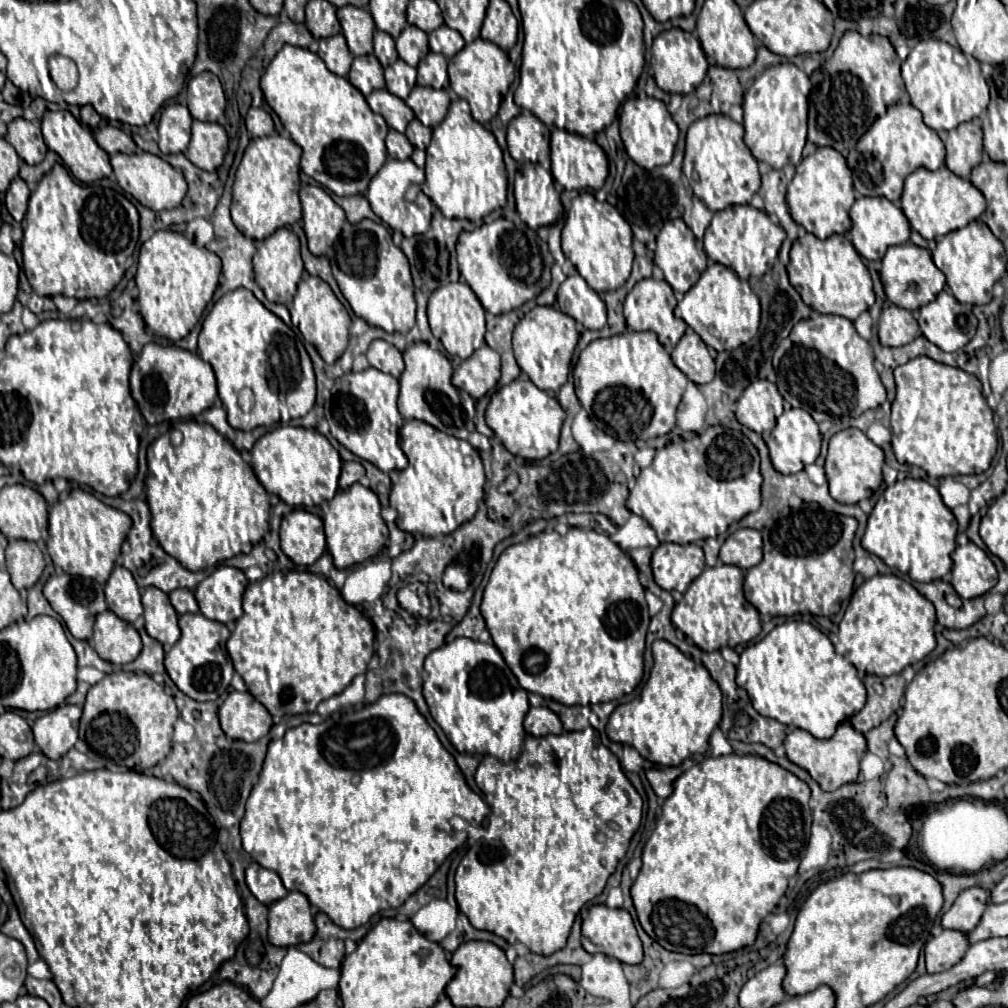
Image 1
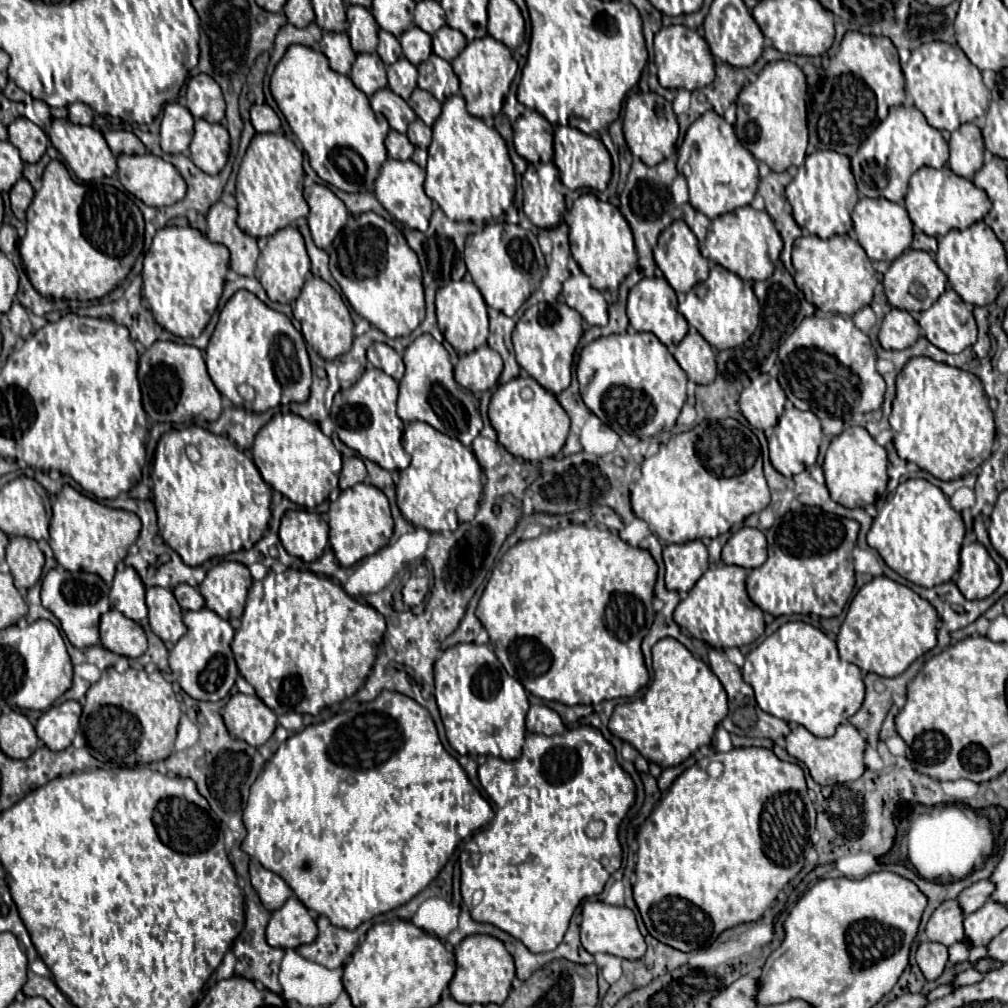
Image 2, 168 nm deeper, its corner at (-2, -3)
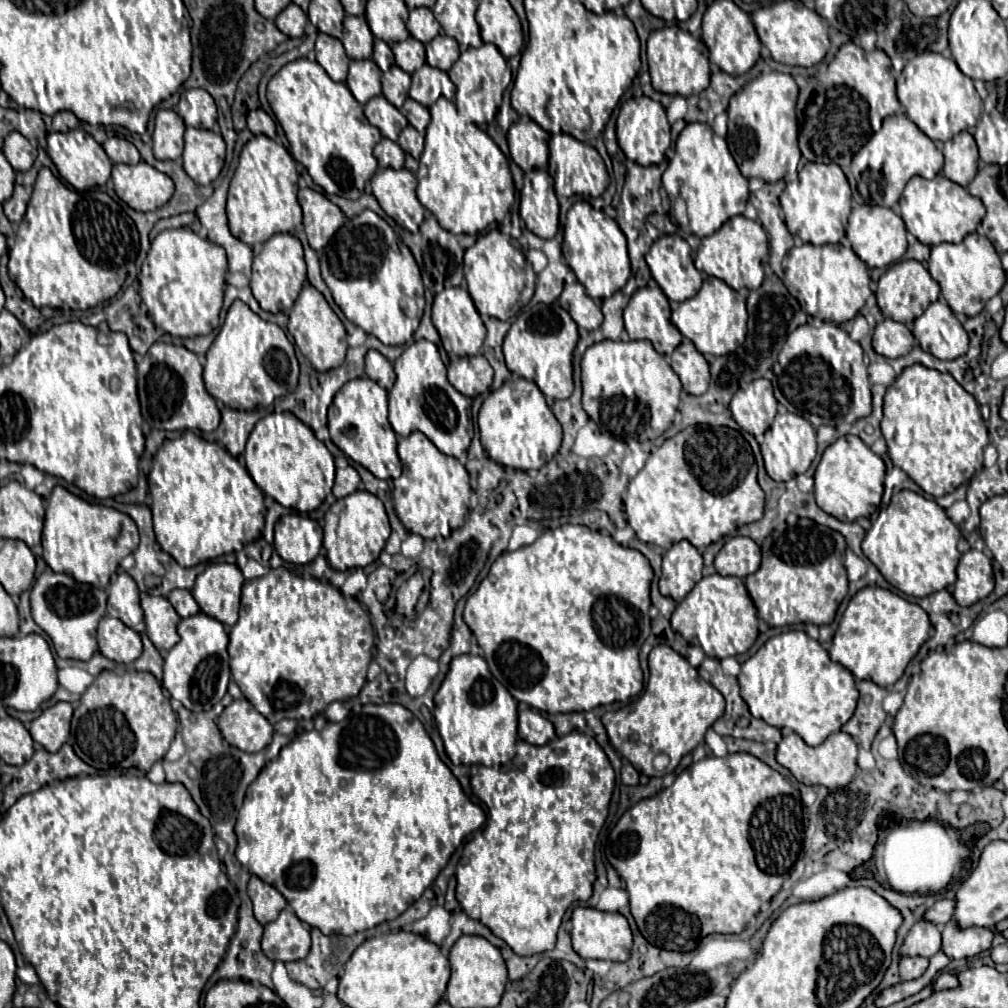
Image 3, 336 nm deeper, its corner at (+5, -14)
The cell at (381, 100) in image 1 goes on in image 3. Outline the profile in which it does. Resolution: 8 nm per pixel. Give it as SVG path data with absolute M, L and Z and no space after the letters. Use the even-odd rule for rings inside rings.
M375 96L365 104L365 116L389 140L397 140L399 132L407 126L407 118L383 96Z

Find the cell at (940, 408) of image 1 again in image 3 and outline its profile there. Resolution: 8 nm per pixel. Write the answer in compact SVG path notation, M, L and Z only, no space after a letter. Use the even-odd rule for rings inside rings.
M921 364L905 368L887 388L881 432L893 464L935 498L969 482L983 468L983 450L989 444L977 400L949 372L937 372Z

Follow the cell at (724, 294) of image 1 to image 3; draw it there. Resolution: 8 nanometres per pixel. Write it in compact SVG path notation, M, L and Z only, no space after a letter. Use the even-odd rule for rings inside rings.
M705 276L701 290L673 310L671 322L679 328L679 332L685 338L689 338L695 344L699 352L723 356L735 352L737 346L743 344L745 340L745 332L747 332L745 300L739 296L737 290L731 290L723 280Z

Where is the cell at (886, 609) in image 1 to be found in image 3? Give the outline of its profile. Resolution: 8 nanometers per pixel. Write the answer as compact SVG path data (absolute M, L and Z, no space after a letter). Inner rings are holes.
M867 586L851 598L835 632L829 656L859 680L871 680L877 686L893 686L903 676L905 666L917 654L919 646L929 638L929 628L931 622L921 606L885 588Z

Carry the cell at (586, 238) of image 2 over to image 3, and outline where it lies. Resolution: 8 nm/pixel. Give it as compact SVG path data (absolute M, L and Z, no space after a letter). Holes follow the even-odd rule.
M583 200L575 202L567 212L563 256L565 256L567 264L571 266L571 270L575 272L577 280L585 286L587 294L593 300L597 300L597 298L603 300L603 298L609 298L611 294L623 290L631 277L627 240L619 228L619 224Z

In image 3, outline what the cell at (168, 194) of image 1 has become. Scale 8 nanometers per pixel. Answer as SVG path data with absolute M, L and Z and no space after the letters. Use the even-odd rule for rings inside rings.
M139 162L139 164L115 164L113 166L113 184L115 184L115 192L117 196L131 206L133 210L139 212L149 212L149 210L157 210L161 206L165 206L169 202L169 198L173 196L173 182L167 174L155 170L153 166L149 166L147 162Z

